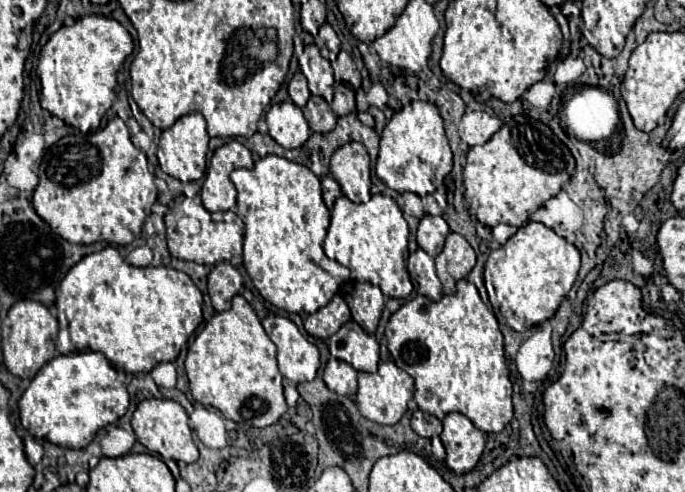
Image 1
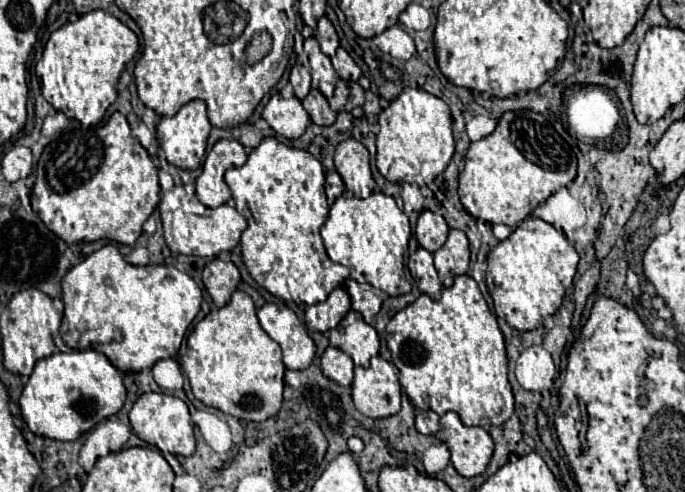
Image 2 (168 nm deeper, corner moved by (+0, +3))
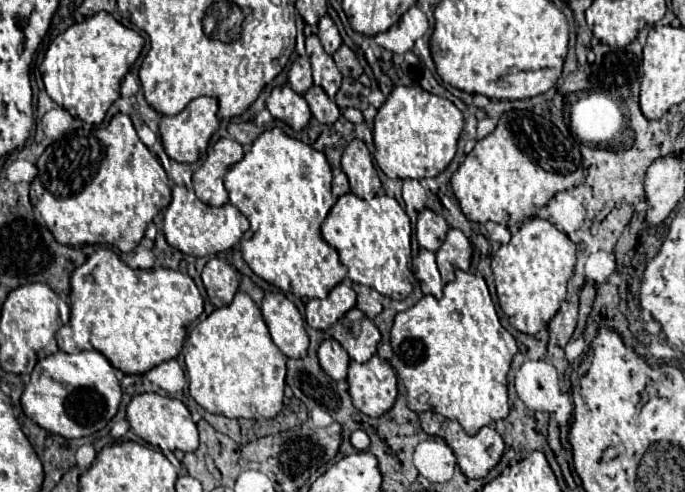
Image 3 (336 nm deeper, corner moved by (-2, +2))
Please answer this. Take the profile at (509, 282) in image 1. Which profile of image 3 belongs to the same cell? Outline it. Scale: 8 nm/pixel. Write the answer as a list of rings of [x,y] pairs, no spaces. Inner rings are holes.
[[[534,217],[534,219],[524,221],[518,233],[512,235],[510,243],[502,245],[491,256],[491,265],[498,301],[500,301],[502,313],[506,315],[508,323],[522,333],[534,335],[542,327],[546,327],[546,323],[558,313],[560,303],[566,299],[566,283],[572,277],[574,265],[576,265],[576,245],[568,239],[568,235],[558,231],[552,223],[548,223],[546,219]]]

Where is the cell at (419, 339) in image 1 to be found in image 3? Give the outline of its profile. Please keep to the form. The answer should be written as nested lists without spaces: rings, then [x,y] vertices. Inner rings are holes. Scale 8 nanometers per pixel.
[[[458,269],[456,279],[444,287],[442,299],[424,295],[414,307],[398,313],[390,331],[390,345],[394,349],[390,365],[398,373],[398,379],[406,385],[408,407],[412,411],[440,413],[446,419],[458,421],[470,435],[478,433],[484,425],[492,425],[508,417],[512,403],[506,393],[506,375],[518,347],[514,337],[500,325],[488,286],[482,277]]]

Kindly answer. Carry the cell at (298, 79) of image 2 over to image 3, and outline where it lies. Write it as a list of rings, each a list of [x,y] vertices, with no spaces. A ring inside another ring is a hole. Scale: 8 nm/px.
[[[300,55],[294,63],[292,63],[292,69],[288,73],[288,83],[290,87],[304,95],[310,87],[312,87],[312,71],[310,71],[310,57],[306,55]]]

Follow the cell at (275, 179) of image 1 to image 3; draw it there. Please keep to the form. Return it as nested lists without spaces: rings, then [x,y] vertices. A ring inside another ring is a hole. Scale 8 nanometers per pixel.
[[[280,129],[264,131],[254,141],[252,149],[244,155],[244,159],[228,169],[224,175],[224,185],[230,195],[230,203],[250,221],[248,233],[240,239],[242,257],[260,279],[278,287],[282,293],[290,293],[302,299],[326,299],[328,293],[338,283],[342,283],[346,277],[346,267],[338,261],[338,253],[326,245],[320,233],[322,221],[326,219],[330,207],[336,203],[336,197],[332,197],[330,191],[332,171],[320,151],[284,135]]]

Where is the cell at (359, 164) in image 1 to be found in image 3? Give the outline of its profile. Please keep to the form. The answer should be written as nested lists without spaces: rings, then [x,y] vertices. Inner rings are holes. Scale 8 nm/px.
[[[354,139],[348,143],[342,155],[342,171],[346,173],[350,181],[350,191],[364,199],[370,201],[376,191],[380,189],[380,179],[378,173],[372,165],[372,157],[364,145],[364,141]]]

